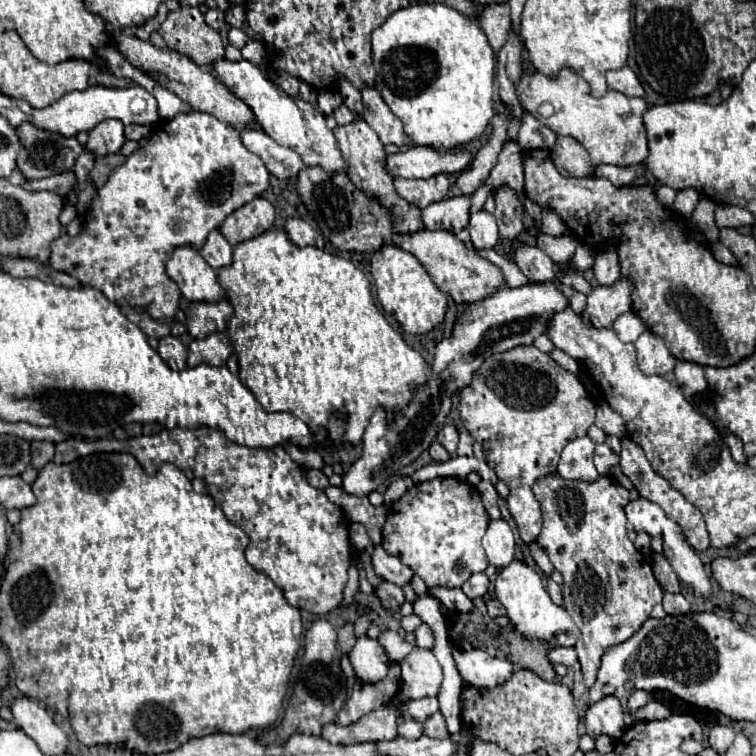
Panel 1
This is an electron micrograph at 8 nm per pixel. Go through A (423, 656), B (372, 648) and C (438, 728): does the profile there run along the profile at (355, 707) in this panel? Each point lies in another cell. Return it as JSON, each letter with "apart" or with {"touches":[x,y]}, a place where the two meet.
{"A":{"touches":[400,674]},"B":{"touches":[381,678]},"C":"apart"}

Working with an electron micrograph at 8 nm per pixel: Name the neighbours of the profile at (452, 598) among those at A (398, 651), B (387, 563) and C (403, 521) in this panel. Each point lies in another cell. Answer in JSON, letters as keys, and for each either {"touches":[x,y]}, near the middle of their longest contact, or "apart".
{"A":"apart","B":"apart","C":{"touches":[444,587]}}

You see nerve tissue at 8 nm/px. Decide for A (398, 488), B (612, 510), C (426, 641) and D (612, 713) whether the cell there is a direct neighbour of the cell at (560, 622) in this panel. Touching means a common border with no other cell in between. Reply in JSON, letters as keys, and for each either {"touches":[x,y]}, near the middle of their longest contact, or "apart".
{"A":"apart","B":{"touches":[574,622]},"C":"apart","D":"apart"}

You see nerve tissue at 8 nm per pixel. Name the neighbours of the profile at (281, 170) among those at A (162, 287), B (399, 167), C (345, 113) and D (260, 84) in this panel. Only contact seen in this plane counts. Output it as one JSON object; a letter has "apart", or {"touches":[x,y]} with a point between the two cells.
{"A":{"touches":[254,153]},"B":"apart","C":"apart","D":{"touches":[281,144]}}

